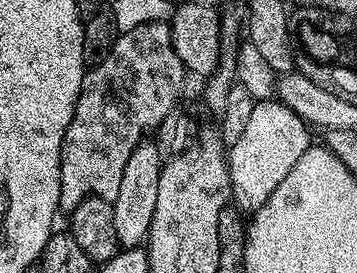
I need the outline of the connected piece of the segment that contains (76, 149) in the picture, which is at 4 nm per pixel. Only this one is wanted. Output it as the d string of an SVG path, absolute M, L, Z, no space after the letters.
M165 21L140 23L126 33L119 33L108 59L104 63L87 68L86 78L82 81L76 111L68 131L64 131L60 151L60 175L58 176L58 208L69 215L86 197L96 197L99 202L112 203L120 195L120 179L128 163L128 155L141 145L146 133L157 130L161 121L178 105L182 93L184 70L180 55L172 47L170 26Z

